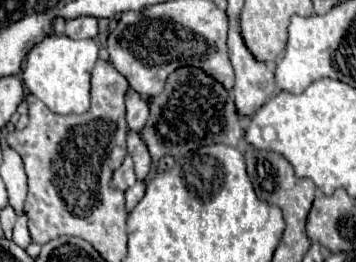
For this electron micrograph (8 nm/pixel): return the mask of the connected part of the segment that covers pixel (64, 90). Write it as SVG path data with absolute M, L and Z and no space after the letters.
M50 34L26 56L22 82L30 94L40 98L56 114L84 114L90 108L90 72L98 58L94 40L72 40L66 34Z

